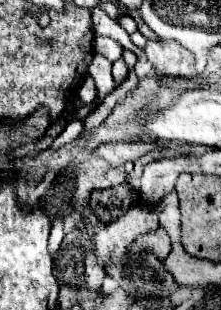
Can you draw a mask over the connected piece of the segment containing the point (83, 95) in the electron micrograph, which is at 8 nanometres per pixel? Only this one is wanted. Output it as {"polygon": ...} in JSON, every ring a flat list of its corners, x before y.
{"polygon":[[85,78,78,86,78,97,82,99,82,103,90,103,96,97,96,85,92,78]]}

